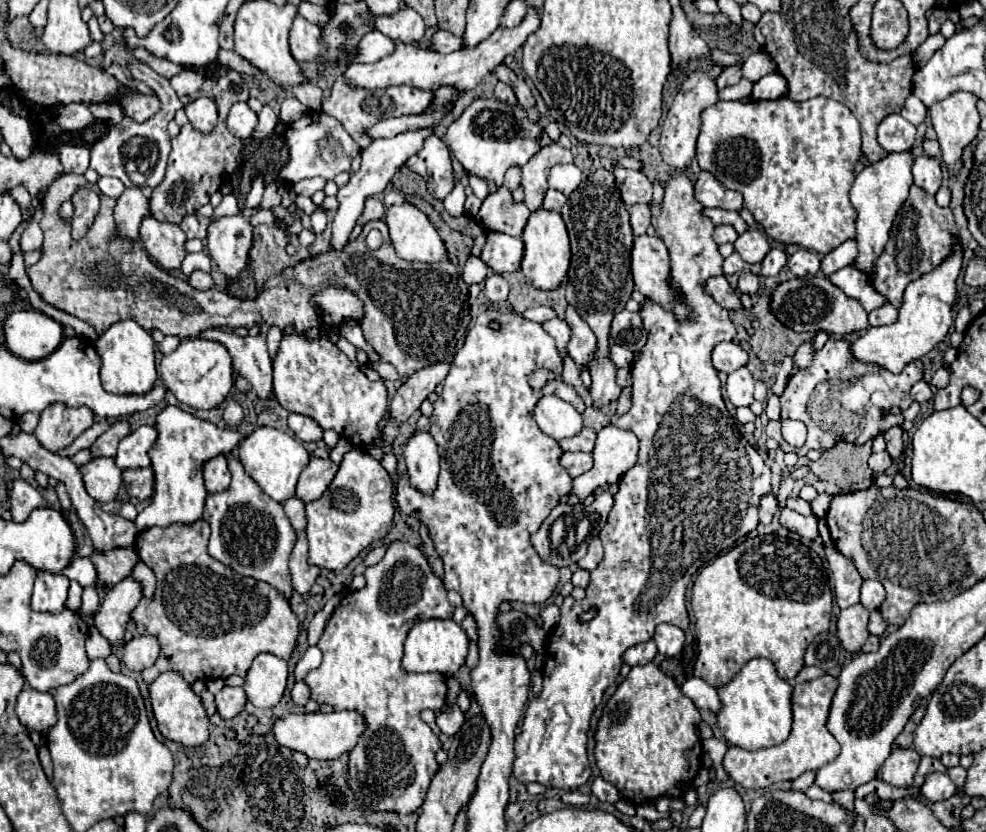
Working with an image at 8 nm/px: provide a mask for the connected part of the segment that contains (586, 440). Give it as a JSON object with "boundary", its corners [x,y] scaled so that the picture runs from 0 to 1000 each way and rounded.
{"boundary":[[[591,514],[585,524],[581,526],[573,526],[569,529],[569,538],[573,543],[601,543],[601,534],[603,534],[603,526],[605,526],[605,519],[599,517],[599,514]]]}

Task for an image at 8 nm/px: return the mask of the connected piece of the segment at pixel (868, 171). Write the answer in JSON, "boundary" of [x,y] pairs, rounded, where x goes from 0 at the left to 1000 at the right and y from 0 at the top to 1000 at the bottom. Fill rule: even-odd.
{"boundary":[[[920,180],[916,185],[902,185],[900,190],[891,192],[889,197],[879,200],[873,209],[869,209],[869,214],[865,219],[863,245],[869,255],[869,267],[867,267],[869,269],[869,281],[867,281],[869,313],[865,313],[863,320],[877,327],[879,332],[885,332],[885,317],[887,317],[889,308],[894,308],[894,303],[898,300],[906,262],[922,236],[922,224],[926,221],[924,195],[926,195],[924,180]]]}

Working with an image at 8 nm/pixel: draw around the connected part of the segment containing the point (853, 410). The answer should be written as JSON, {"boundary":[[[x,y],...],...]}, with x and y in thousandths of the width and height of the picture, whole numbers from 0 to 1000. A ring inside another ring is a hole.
{"boundary":[[[839,409],[837,416],[827,425],[827,435],[804,450],[798,459],[798,466],[792,476],[792,505],[812,505],[818,512],[818,531],[812,538],[800,536],[792,526],[792,507],[780,507],[776,519],[778,524],[786,524],[790,529],[790,536],[794,543],[806,543],[808,548],[816,548],[820,541],[835,543],[837,538],[845,538],[847,531],[857,529],[865,534],[877,534],[879,529],[885,529],[887,524],[900,519],[906,512],[916,510],[914,500],[896,500],[896,493],[904,488],[912,488],[914,495],[922,490],[926,483],[922,476],[922,469],[928,459],[936,454],[936,438],[924,435],[916,442],[914,450],[904,450],[896,442],[889,442],[885,438],[873,438],[861,425],[863,413],[857,409]],[[883,452],[883,476],[873,466],[873,459]],[[841,457],[853,457],[851,469],[837,469],[837,462]]]}

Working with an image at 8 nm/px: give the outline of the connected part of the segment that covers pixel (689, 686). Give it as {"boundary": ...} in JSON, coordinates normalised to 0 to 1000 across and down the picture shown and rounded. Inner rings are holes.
{"boundary":[[[697,815],[697,820],[691,825],[693,834],[697,839],[703,841],[703,846],[711,853],[711,851],[717,851],[721,856],[727,856],[729,853],[729,837],[727,837],[727,829],[723,825],[719,825],[715,817],[711,815]]]}

